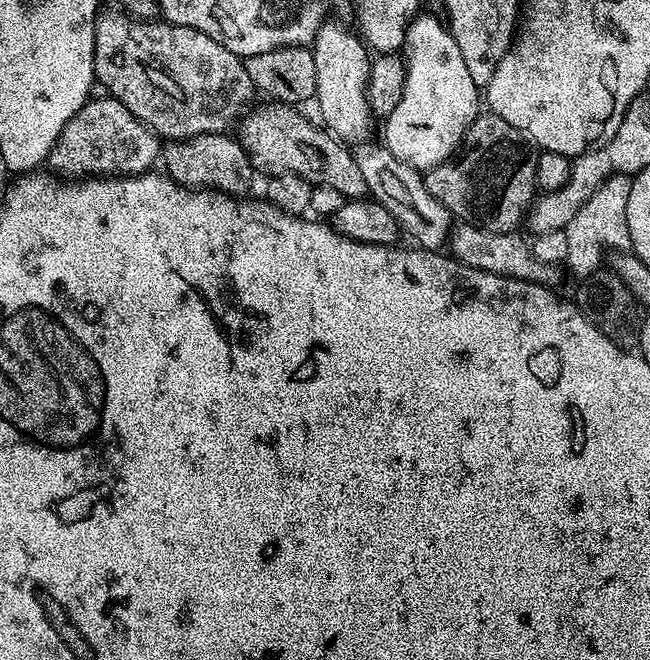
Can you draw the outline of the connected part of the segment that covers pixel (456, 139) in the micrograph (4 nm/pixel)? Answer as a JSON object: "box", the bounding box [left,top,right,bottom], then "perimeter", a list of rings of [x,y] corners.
{"box":[382,19,482,170],"perimeter":[[[417,19],[409,27],[406,37],[407,47],[412,47],[412,58],[407,65],[408,78],[401,96],[401,102],[394,112],[383,121],[384,138],[382,144],[398,159],[404,159],[410,165],[427,170],[438,166],[442,162],[453,159],[454,153],[459,149],[465,132],[476,119],[482,108],[482,92],[476,89],[476,80],[467,68],[465,53],[460,52],[457,41],[450,35],[447,27],[440,28],[436,20]]]}

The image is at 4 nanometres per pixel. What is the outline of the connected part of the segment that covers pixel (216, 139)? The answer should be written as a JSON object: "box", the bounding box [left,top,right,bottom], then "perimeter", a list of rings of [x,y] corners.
{"box":[162,134,258,198],"perimeter":[[[202,134],[193,140],[168,142],[162,148],[163,171],[185,188],[222,192],[225,196],[244,198],[249,195],[252,183],[258,179],[258,173],[252,167],[252,159],[239,139],[231,135]]]}

